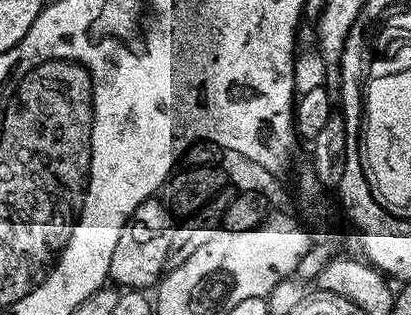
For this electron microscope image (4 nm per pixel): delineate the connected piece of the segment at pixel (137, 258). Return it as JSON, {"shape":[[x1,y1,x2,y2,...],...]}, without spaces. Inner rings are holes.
{"shape":[[154,196,139,204,139,208,131,212,127,224,123,224,123,232,119,232,115,253,111,255,109,278,117,281,118,287,130,290,145,292,156,287,166,269,167,252,171,252,171,240,175,240,176,231,175,215,160,197]]}

